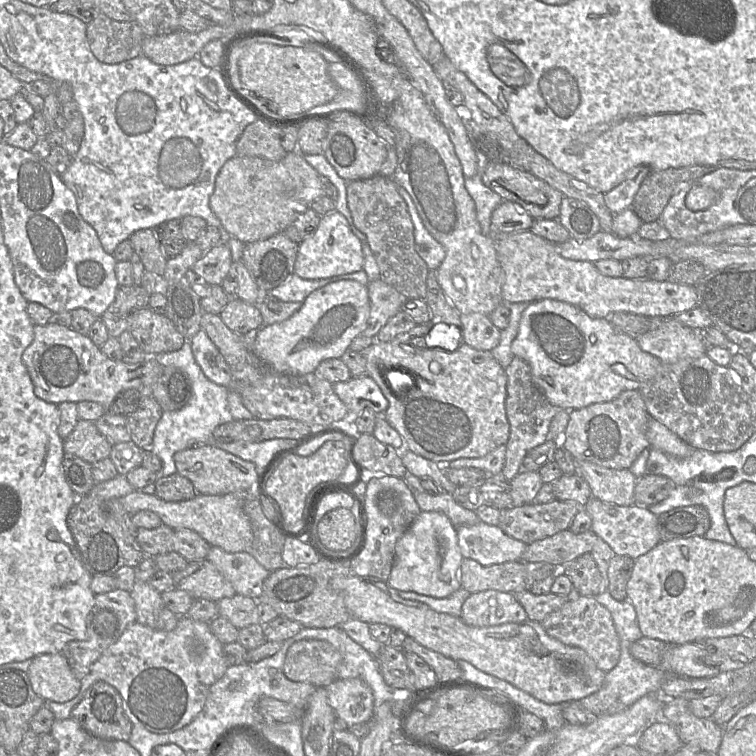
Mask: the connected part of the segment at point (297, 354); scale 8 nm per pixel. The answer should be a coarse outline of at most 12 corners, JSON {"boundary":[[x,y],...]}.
{"boundary":[[330,283],[252,352],[275,372],[342,357],[369,315],[367,285]]}

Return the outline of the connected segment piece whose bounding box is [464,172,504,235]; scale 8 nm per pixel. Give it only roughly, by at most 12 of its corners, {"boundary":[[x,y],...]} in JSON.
{"boundary":[[480,172],[465,177],[482,233],[504,198],[483,183]]}

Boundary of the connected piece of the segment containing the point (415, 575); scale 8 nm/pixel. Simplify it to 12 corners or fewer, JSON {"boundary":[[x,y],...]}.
{"boundary":[[420,512],[387,583],[446,598],[461,588],[457,531]]}

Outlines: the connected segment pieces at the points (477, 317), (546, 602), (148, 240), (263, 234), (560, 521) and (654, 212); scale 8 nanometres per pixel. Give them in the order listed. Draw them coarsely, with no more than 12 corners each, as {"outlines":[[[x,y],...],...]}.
{"outlines":[[[460,314],[462,343],[491,351],[501,339],[489,316]],[[513,592],[528,620],[539,623],[571,598],[552,593]],[[154,229],[130,238],[147,272],[162,278],[167,258]],[[300,151],[235,155],[210,208],[250,243],[284,232],[325,193]],[[574,501],[502,510],[498,526],[528,545],[569,529]],[[691,165],[652,171],[631,208],[657,222],[679,183],[715,168]]]}

